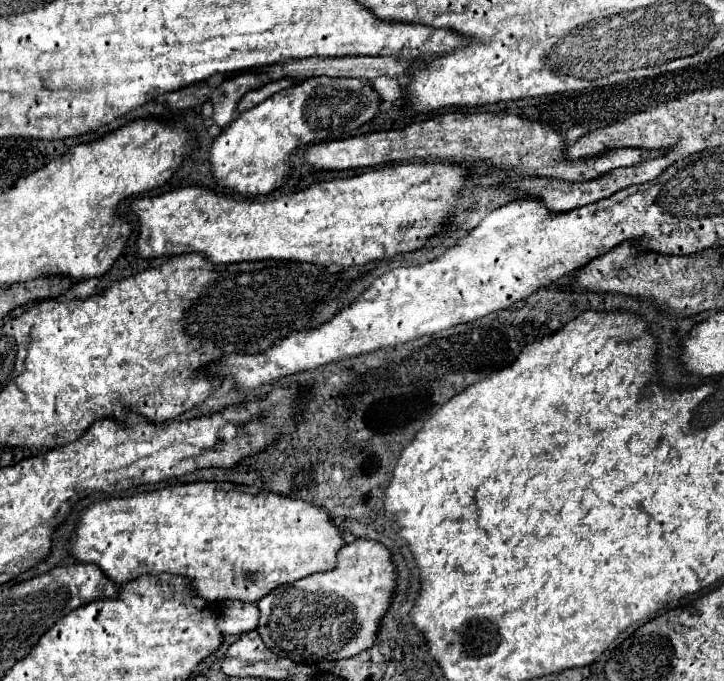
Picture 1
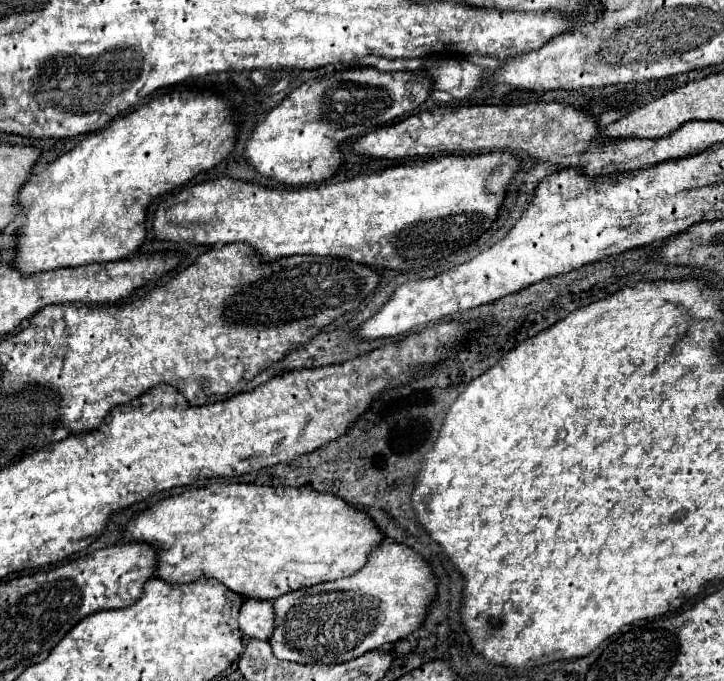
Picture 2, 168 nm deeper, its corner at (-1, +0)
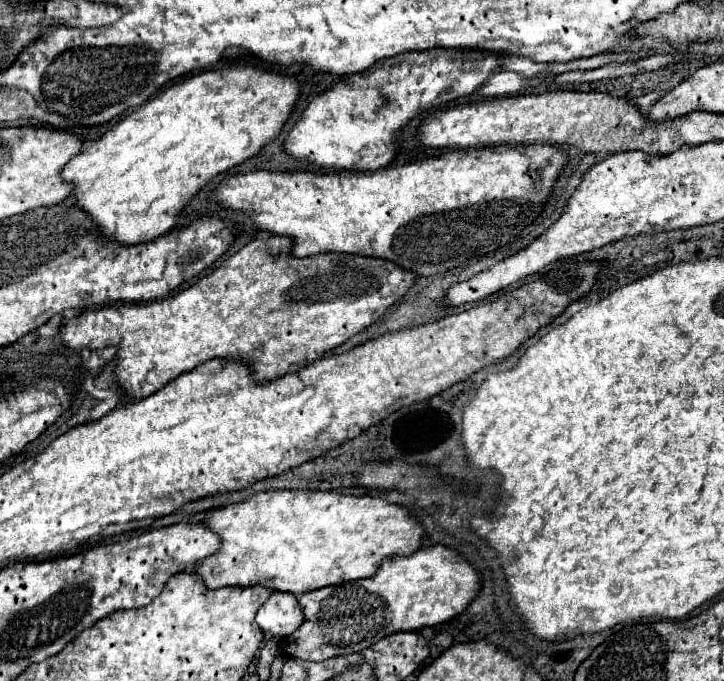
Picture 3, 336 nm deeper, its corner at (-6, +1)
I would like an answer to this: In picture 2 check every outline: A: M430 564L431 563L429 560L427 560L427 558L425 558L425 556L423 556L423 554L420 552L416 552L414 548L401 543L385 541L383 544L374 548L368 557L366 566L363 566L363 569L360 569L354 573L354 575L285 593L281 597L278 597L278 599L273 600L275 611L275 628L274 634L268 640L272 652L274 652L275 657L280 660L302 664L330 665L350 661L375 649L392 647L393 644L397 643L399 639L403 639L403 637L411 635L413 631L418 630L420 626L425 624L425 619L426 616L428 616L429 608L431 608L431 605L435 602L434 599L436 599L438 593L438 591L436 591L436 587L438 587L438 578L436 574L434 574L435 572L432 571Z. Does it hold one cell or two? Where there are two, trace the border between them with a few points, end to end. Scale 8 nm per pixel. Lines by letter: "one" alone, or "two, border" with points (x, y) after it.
A: one

